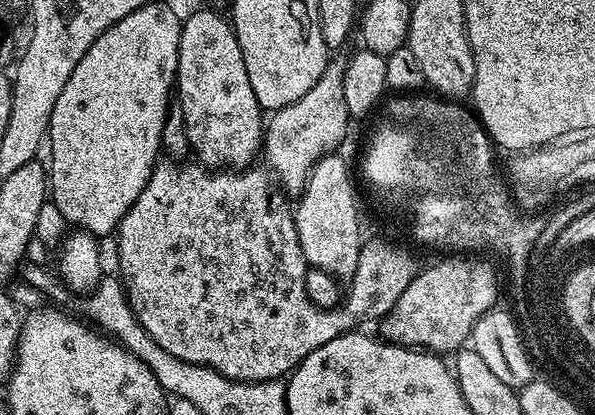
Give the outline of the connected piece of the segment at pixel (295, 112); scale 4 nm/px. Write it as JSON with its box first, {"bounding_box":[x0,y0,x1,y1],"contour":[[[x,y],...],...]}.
{"bounding_box":[262,60,348,195],"contour":[[[329,60],[326,71],[322,71],[322,79],[298,99],[298,103],[290,103],[286,107],[275,110],[272,118],[267,118],[266,128],[262,138],[263,156],[268,156],[267,168],[274,174],[279,188],[285,194],[299,195],[304,192],[310,171],[317,161],[329,156],[344,141],[348,133],[348,108],[346,95],[342,92],[344,78],[343,60]]]}

